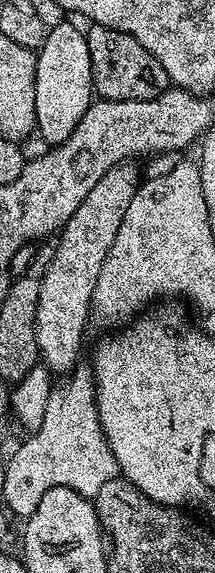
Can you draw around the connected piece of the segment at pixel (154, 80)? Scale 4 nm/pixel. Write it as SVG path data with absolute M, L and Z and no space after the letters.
M90 24L85 29L91 59L93 91L104 100L151 100L171 87L170 75L136 38L108 26Z

